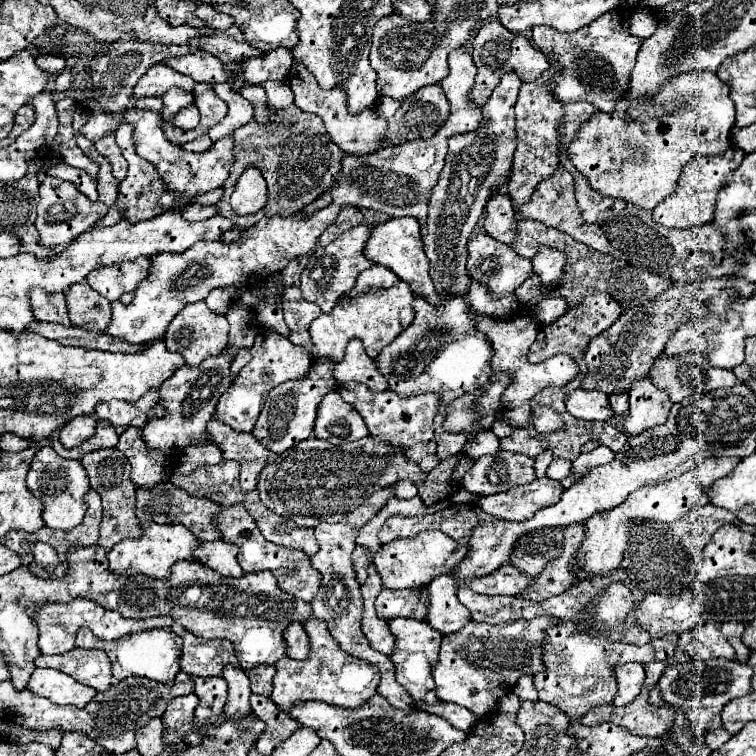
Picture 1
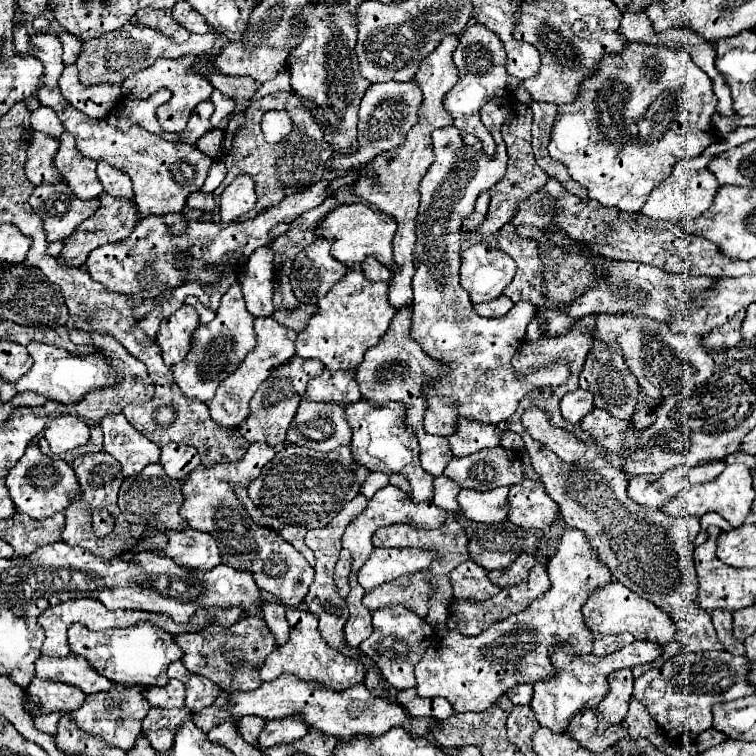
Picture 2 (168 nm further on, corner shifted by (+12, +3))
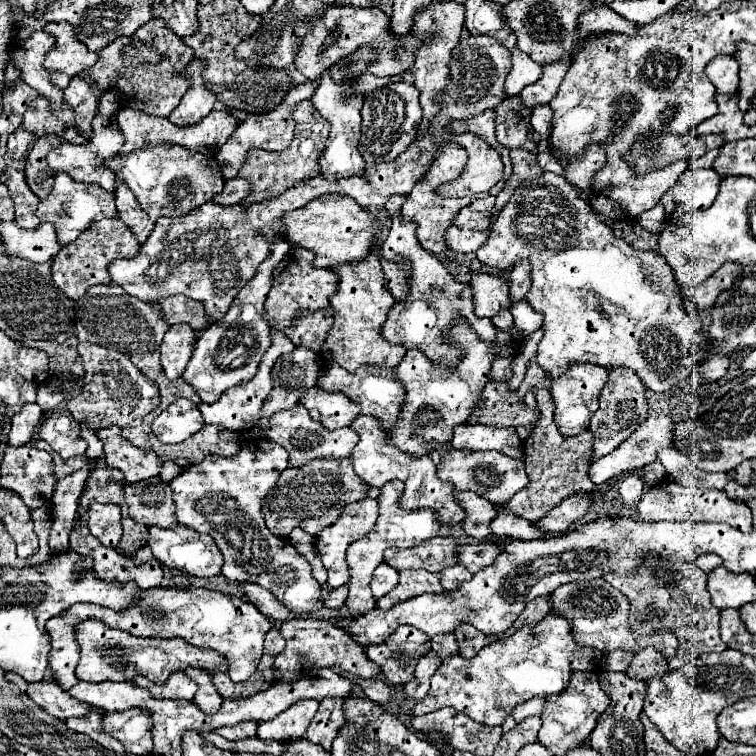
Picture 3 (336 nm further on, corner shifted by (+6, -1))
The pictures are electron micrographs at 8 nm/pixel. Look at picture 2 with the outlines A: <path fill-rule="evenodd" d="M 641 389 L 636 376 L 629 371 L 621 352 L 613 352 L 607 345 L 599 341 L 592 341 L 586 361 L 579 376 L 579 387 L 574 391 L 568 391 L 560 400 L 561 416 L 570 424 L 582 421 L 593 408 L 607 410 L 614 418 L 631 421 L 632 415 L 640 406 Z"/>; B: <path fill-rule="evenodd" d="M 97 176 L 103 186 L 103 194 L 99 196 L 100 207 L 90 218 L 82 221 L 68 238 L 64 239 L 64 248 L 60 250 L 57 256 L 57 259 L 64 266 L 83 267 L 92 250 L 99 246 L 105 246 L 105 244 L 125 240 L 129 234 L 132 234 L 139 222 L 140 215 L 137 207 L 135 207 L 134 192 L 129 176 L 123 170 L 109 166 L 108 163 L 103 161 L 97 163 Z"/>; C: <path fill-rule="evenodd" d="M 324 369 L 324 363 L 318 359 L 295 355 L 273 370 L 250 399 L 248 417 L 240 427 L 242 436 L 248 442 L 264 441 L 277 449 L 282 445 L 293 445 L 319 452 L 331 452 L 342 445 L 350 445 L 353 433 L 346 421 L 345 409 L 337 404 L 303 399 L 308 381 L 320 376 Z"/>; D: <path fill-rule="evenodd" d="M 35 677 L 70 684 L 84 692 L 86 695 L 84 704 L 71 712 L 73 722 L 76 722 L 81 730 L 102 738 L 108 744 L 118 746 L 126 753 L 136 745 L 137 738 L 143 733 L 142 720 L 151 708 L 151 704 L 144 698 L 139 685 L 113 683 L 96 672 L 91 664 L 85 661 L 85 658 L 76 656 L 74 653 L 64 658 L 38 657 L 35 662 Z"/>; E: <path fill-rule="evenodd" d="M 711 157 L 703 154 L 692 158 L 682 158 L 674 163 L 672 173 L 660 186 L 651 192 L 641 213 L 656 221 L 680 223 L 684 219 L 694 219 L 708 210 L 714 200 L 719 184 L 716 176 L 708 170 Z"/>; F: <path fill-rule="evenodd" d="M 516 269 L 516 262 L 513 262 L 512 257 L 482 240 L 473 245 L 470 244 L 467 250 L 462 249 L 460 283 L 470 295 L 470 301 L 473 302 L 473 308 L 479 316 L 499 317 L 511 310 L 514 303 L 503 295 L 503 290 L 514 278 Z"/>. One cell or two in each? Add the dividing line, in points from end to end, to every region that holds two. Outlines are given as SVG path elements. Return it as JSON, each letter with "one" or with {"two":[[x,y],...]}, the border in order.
{"A":{"two":[[578,387],[586,389],[591,393],[592,402],[595,406]]},"B":{"two":[[103,193],[108,193],[134,205]]},"C":{"two":[[302,398],[284,434],[283,444]]},"D":{"two":[[114,685],[107,690],[86,695]]},"E":"one","F":{"two":[[502,295],[498,295],[489,301],[473,304]]}}

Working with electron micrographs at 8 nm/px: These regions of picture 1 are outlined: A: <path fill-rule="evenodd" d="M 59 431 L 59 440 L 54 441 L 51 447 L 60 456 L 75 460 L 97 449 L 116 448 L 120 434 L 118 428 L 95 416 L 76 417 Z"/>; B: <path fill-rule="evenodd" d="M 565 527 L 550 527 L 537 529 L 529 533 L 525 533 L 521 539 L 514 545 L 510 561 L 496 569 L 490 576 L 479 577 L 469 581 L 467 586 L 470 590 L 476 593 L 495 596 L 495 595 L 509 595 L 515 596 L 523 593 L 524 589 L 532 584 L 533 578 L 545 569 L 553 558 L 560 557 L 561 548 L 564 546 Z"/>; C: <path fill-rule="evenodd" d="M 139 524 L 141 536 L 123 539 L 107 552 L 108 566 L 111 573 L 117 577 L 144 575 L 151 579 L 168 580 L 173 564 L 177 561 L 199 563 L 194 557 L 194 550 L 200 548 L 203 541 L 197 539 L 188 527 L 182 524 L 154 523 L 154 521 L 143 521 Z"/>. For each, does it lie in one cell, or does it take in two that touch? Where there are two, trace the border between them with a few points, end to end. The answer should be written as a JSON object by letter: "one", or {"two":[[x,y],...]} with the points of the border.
{"A":{"two":[[97,419],[93,433],[75,447],[65,447],[59,439]]},"B":{"two":[[508,562],[511,562],[532,578]]},"C":"one"}

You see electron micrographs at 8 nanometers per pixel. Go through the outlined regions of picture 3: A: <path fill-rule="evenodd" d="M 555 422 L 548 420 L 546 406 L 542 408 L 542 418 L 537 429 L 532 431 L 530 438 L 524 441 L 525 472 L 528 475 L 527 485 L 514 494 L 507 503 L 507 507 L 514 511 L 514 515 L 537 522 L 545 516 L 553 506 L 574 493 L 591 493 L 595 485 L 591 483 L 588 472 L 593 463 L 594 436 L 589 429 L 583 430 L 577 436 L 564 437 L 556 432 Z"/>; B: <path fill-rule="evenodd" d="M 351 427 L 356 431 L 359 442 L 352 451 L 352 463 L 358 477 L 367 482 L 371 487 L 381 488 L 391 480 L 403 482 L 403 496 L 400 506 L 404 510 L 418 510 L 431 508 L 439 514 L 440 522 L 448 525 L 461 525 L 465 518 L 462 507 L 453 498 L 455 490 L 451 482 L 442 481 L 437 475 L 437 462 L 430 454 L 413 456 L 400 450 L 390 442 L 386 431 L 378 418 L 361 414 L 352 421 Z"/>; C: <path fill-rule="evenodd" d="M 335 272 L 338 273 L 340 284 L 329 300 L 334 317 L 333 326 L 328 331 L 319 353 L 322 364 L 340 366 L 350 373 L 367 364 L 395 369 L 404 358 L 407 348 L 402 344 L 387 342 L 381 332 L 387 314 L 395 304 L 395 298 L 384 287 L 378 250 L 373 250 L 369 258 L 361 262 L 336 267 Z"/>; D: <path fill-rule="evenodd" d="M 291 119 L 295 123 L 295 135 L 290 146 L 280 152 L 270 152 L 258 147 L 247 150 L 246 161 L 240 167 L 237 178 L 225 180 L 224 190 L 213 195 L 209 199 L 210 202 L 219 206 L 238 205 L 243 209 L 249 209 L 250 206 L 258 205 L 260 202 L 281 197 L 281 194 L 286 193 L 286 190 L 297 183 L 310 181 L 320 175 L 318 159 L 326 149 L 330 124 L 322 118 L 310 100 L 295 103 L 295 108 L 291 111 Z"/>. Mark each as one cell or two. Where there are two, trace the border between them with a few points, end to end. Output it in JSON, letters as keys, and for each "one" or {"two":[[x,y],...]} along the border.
{"A":"one","B":"one","C":"one","D":{"two":[[237,178],[242,177],[250,185],[250,188],[238,204]]}}

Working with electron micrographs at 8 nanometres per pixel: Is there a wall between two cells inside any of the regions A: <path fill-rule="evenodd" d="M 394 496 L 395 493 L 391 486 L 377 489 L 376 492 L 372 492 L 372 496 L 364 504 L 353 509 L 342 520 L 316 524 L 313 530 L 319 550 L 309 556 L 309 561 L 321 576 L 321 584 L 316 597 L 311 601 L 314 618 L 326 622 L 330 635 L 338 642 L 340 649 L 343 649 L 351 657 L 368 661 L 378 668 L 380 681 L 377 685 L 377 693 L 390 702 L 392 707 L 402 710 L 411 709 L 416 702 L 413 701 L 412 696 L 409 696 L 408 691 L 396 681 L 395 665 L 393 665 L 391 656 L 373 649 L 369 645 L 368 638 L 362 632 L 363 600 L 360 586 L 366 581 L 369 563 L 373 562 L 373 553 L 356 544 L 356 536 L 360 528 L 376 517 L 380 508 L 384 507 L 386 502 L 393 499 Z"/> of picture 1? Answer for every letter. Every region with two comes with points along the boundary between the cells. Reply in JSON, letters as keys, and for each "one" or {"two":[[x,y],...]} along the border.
{"A":{"two":[[356,544],[352,552],[352,561],[356,578],[360,584]]}}

